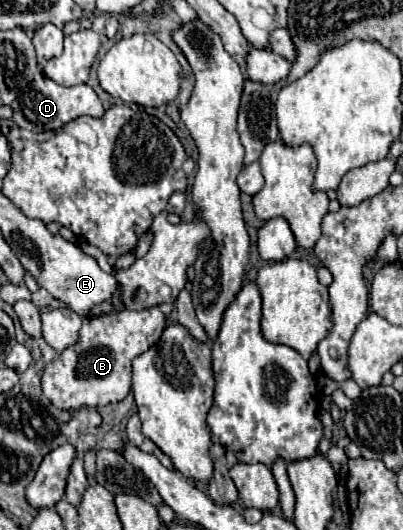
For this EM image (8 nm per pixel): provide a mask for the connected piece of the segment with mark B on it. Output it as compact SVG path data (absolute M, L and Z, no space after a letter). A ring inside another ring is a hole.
M158 306L150 308L150 310L140 310L140 312L132 312L132 310L122 310L122 312L112 312L112 314L100 314L100 316L88 316L82 322L82 330L80 330L80 340L76 346L66 348L54 362L50 362L44 370L42 376L42 390L44 396L62 410L68 408L96 408L96 406L104 406L104 404L112 404L112 402L120 402L126 398L126 394L130 392L130 380L132 380L132 366L130 362L138 356L144 354L154 342L158 342L158 338L162 336L166 328L166 316L162 314L162 310Z

